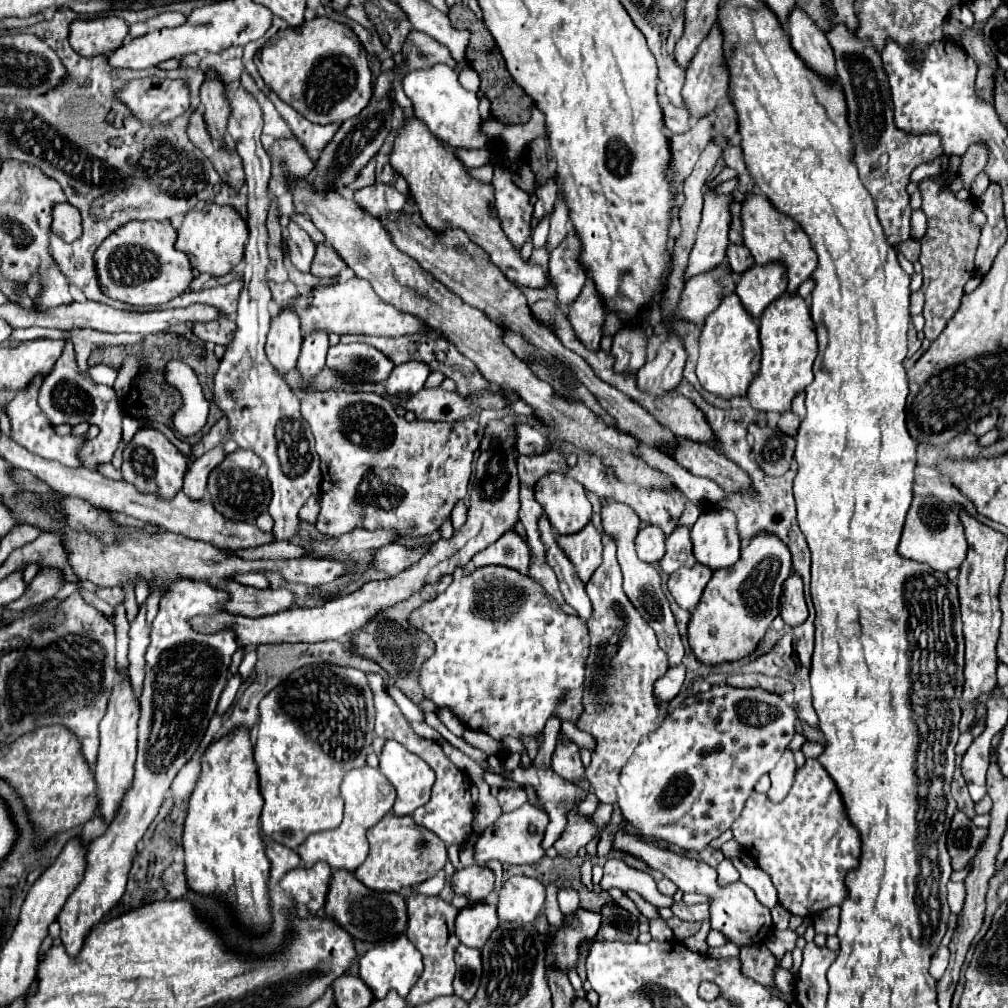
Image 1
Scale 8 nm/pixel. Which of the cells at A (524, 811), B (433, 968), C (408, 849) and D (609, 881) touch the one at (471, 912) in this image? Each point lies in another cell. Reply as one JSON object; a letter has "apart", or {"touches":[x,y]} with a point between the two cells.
{"A":"apart","B":{"touches":[454,929]},"C":"apart","D":"apart"}

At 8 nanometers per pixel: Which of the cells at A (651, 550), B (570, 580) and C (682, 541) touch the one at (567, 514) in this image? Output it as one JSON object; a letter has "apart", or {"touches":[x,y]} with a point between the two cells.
{"A":"apart","B":{"touches":[550,524]},"C":"apart"}

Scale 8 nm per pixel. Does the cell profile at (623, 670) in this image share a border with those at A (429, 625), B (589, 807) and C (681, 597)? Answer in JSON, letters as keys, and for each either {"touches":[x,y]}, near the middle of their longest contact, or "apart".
{"A":{"touches":[585,672]},"B":{"touches":[594,794]},"C":"apart"}

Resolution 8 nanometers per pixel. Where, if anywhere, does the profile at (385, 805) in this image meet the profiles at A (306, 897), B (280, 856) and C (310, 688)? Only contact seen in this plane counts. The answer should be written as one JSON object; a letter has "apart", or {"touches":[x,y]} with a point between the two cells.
{"A":{"touches":[317,862]},"B":{"touches":[300,857]},"C":{"touches":[342,811]}}

